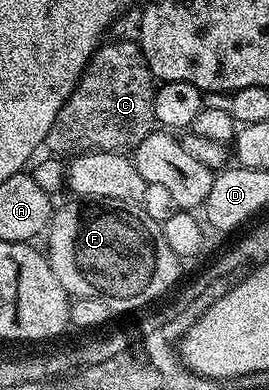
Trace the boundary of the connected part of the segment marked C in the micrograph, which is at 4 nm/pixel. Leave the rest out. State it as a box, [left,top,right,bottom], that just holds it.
[46,41,157,156]

